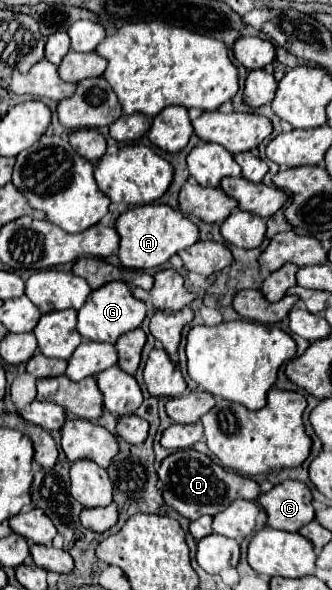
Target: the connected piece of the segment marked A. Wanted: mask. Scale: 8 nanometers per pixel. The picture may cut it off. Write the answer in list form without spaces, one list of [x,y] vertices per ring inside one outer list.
[[[149,203],[149,205],[127,209],[117,217],[115,229],[121,237],[117,255],[123,267],[129,267],[129,269],[151,269],[151,267],[163,265],[169,261],[171,255],[199,241],[197,225],[191,219],[187,219],[181,211],[161,203]]]

